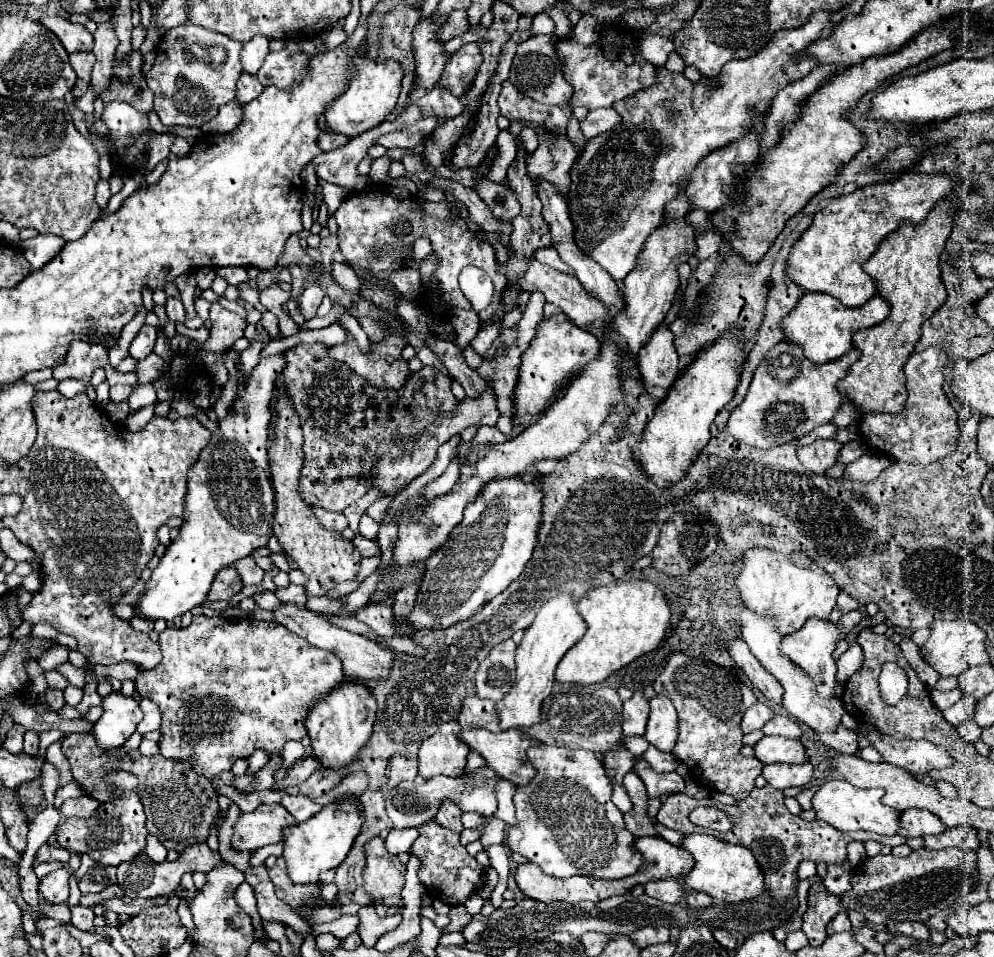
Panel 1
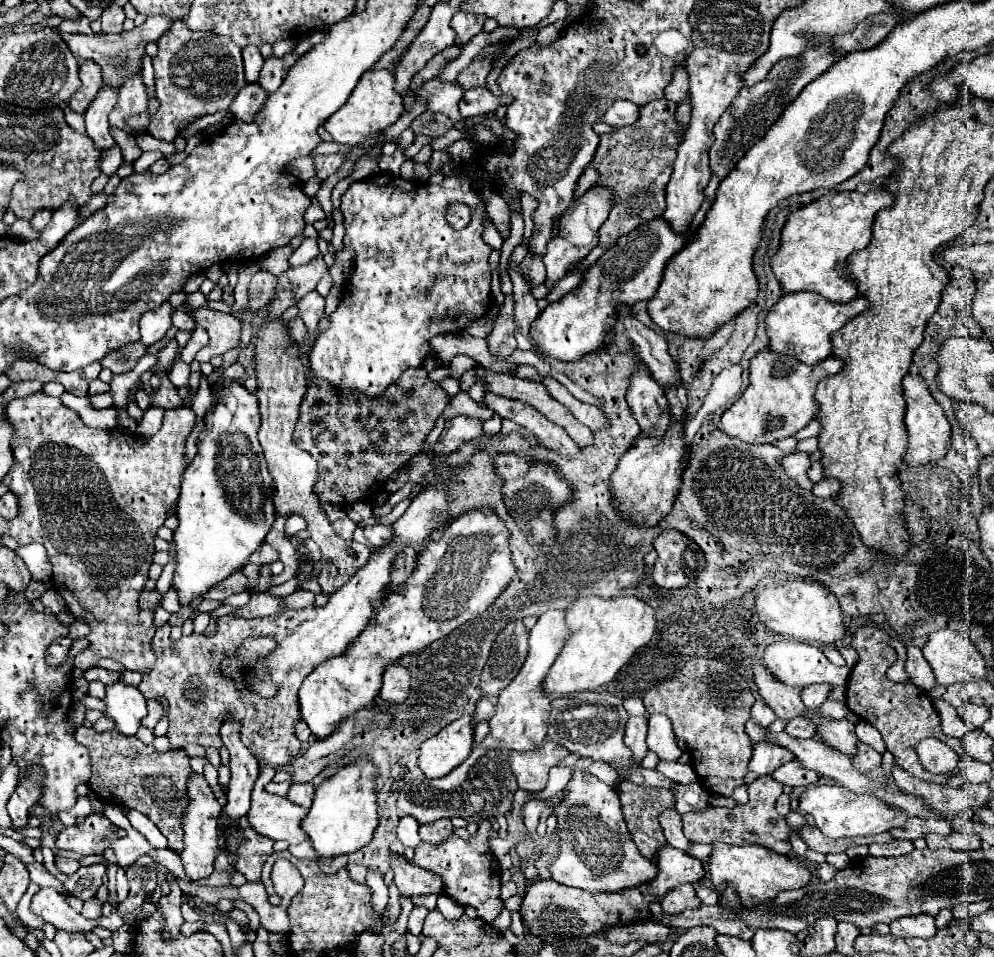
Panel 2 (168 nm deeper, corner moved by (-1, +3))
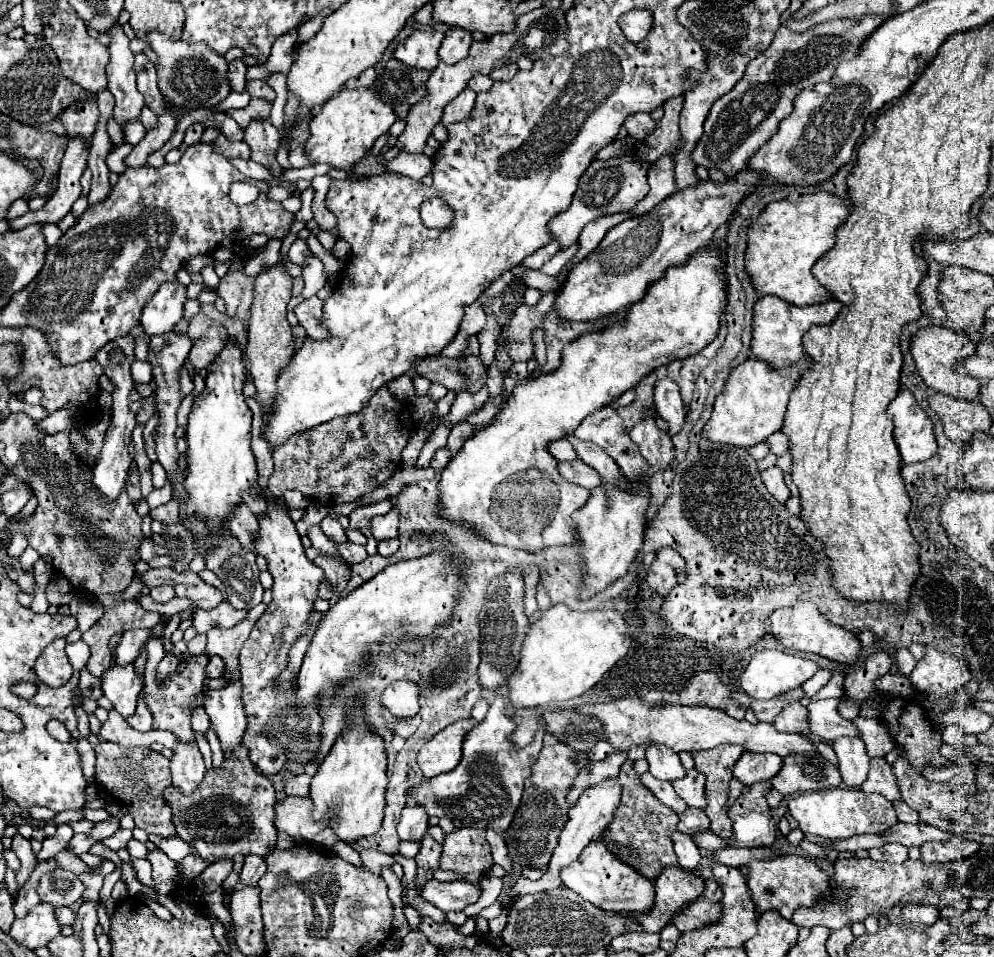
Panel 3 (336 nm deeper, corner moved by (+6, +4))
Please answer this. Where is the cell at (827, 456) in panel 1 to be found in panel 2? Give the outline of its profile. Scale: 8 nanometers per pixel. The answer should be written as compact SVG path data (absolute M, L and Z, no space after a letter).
M788 454L782 460L782 468L784 468L784 474L788 474L788 478L792 478L800 488L810 490L814 486L806 476L806 470L810 468L808 454Z

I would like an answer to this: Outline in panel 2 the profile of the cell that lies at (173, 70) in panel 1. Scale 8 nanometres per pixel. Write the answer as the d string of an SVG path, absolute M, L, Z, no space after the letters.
M174 22L170 32L160 36L156 44L158 54L152 58L152 64L160 108L148 126L148 134L158 140L172 142L194 120L218 110L228 110L236 92L246 84L242 50L228 40L228 36L192 32L184 22Z

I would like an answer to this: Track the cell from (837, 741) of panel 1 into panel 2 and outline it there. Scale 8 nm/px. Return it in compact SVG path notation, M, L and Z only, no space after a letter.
M862 742L858 744L858 754L852 758L854 768L858 772L872 772L872 768L878 768L880 766L880 760L882 760L882 756L874 748L868 748Z

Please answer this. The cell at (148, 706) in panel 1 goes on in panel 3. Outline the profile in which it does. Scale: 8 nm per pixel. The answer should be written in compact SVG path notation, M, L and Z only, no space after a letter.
M143 695L139 697L139 705L137 705L135 715L127 717L127 723L129 723L133 729L137 729L137 731L149 731L149 729L151 729L151 725L153 725L153 715L151 715L151 711L149 711Z

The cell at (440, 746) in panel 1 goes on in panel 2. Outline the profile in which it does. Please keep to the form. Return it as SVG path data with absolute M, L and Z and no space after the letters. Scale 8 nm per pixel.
M462 716L442 728L420 748L420 768L426 778L442 778L460 766L472 752L472 718Z

